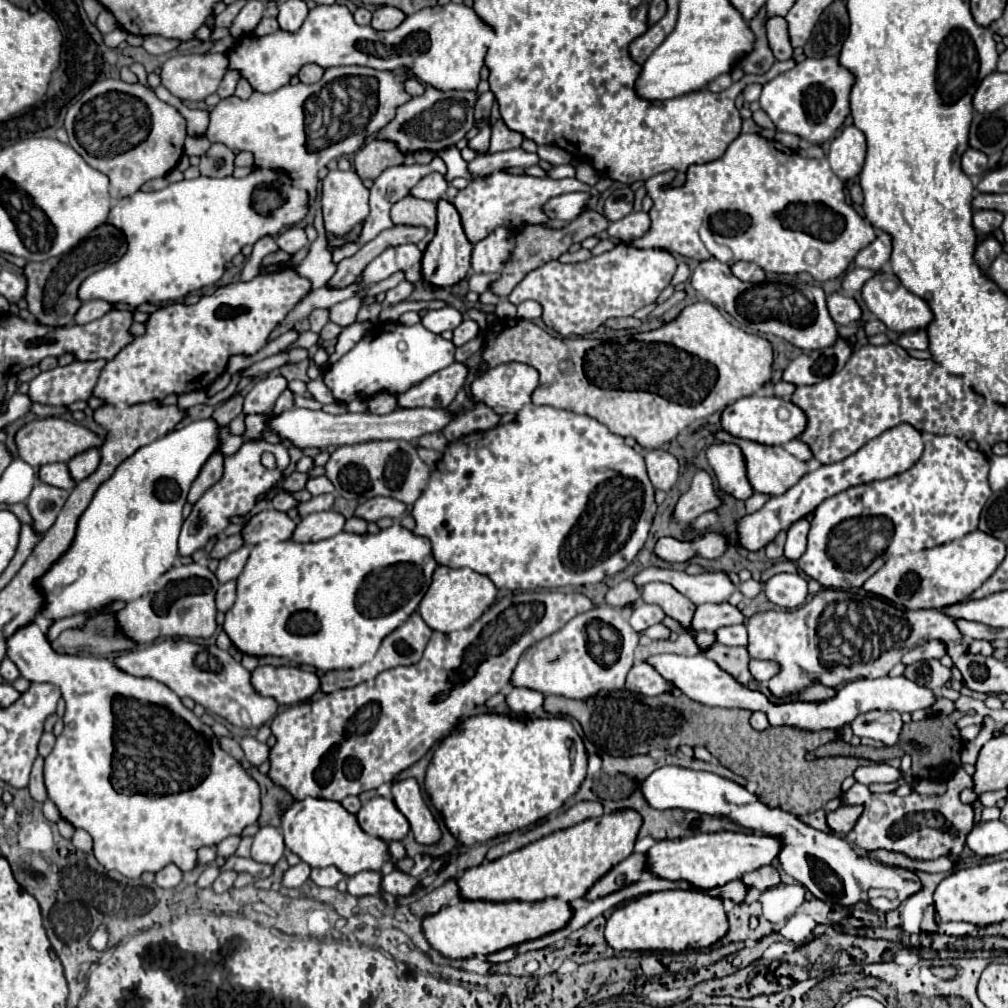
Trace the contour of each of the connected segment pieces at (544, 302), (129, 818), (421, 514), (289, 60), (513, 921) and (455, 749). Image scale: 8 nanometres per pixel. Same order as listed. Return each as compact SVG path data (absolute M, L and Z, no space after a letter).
M619 244L611 252L579 264L547 262L515 286L509 302L521 304L523 300L535 300L543 306L543 322L559 336L587 336L607 318L633 316L635 310L655 302L661 290L669 286L675 268L677 260L667 250L637 250Z
M35 622L19 628L7 640L7 656L15 662L15 666L21 672L21 676L27 678L29 682L51 682L51 684L61 688L63 700L67 704L65 716L63 716L65 728L63 728L63 734L57 738L57 744L53 748L53 752L45 758L45 786L47 786L47 794L55 802L55 806L59 808L61 816L69 824L73 824L75 828L83 828L83 830L87 830L93 836L93 854L99 860L99 864L103 864L107 870L117 870L119 874L123 874L127 878L139 878L143 872L153 872L155 874L155 872L163 870L167 864L177 864L183 872L189 872L197 864L197 850L199 848L217 846L227 836L237 836L237 834L241 834L241 830L245 826L257 822L259 810L261 810L259 784L243 770L243 766L233 756L229 756L227 752L221 750L213 730L207 724L203 724L191 710L187 710L181 704L179 696L169 686L165 686L163 682L157 682L153 678L131 676L131 674L119 670L113 664L113 660L109 660L109 658L57 654L49 646L45 634L41 634L41 630L39 630L39 626Z
M527 404L517 412L517 418L509 424L495 426L485 432L473 432L469 436L463 436L447 446L441 460L435 464L429 484L419 496L419 500L413 504L413 518L417 522L415 534L425 536L433 544L433 556L441 566L449 568L471 568L479 574L485 574L493 580L497 588L507 590L537 590L537 588L561 588L561 586L583 586L583 584L595 584L601 582L621 570L625 570L637 552L643 548L651 520L655 516L657 504L655 504L655 488L649 482L645 460L641 454L637 454L633 448L629 448L621 436L615 436L597 422L595 418L581 416L569 410L557 410L551 406L535 406Z
M445 4L423 8L409 14L395 30L377 32L371 26L359 26L347 6L315 6L297 34L277 30L275 34L253 38L245 36L229 52L229 68L243 72L257 92L273 92L293 76L297 76L303 64L315 62L321 68L359 64L375 70L407 68L419 82L431 84L437 90L475 90L479 84L479 72L483 58L493 40L493 30L483 24L473 8L463 4Z
M547 898L541 902L485 902L461 900L457 906L441 908L441 912L423 920L423 932L429 944L447 958L469 958L477 954L493 954L527 940L535 940L557 932L569 924L573 916L571 906L561 898Z
M501 714L467 718L433 752L425 775L425 791L441 812L449 832L463 844L487 842L495 836L515 832L545 818L573 796L587 776L587 752L573 724L565 718L517 720Z

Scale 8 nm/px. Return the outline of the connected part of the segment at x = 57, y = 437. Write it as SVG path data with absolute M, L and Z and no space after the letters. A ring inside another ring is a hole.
M37 418L17 432L15 444L17 444L19 456L37 468L49 462L69 462L73 456L89 448L99 448L103 444L103 438L77 422L69 422L63 418Z

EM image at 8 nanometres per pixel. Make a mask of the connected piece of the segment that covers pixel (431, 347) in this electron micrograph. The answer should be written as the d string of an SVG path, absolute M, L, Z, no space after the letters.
M379 322L335 364L327 366L323 380L339 402L369 400L375 392L403 394L411 386L423 382L433 372L453 364L455 344L439 334L425 330L421 324L405 326L399 322Z

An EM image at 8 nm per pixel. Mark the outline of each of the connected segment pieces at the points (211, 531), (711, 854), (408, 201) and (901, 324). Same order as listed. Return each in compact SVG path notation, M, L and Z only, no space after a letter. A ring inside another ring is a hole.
M251 440L245 442L235 454L225 456L225 472L221 476L221 480L217 484L213 484L195 504L191 514L185 518L181 534L179 534L179 554L181 556L191 556L195 550L205 548L207 542L221 534L233 516L245 516L253 510L253 506L257 504L257 498L261 494L265 494L267 490L271 490L277 482L281 482L283 478L283 470L289 466L289 452L283 444L269 444L265 440ZM263 452L273 452L277 466L275 470L267 470L261 464L261 454Z
M695 832L685 840L663 840L647 852L647 866L653 874L667 880L687 880L695 888L707 890L723 886L735 878L741 878L749 870L757 870L771 864L783 848L783 840L767 834L747 832Z
M405 196L401 202L397 202L391 210L391 220L395 224L405 224L405 226L423 226L429 232L435 230L437 208L433 202L417 200L413 196Z
M883 270L869 278L861 288L861 298L867 304L867 308L889 328L899 334L921 330L929 326L933 320L933 314L923 298L917 298L905 286L897 286L893 292L883 290L883 282L887 278L895 280L895 274L889 270Z

